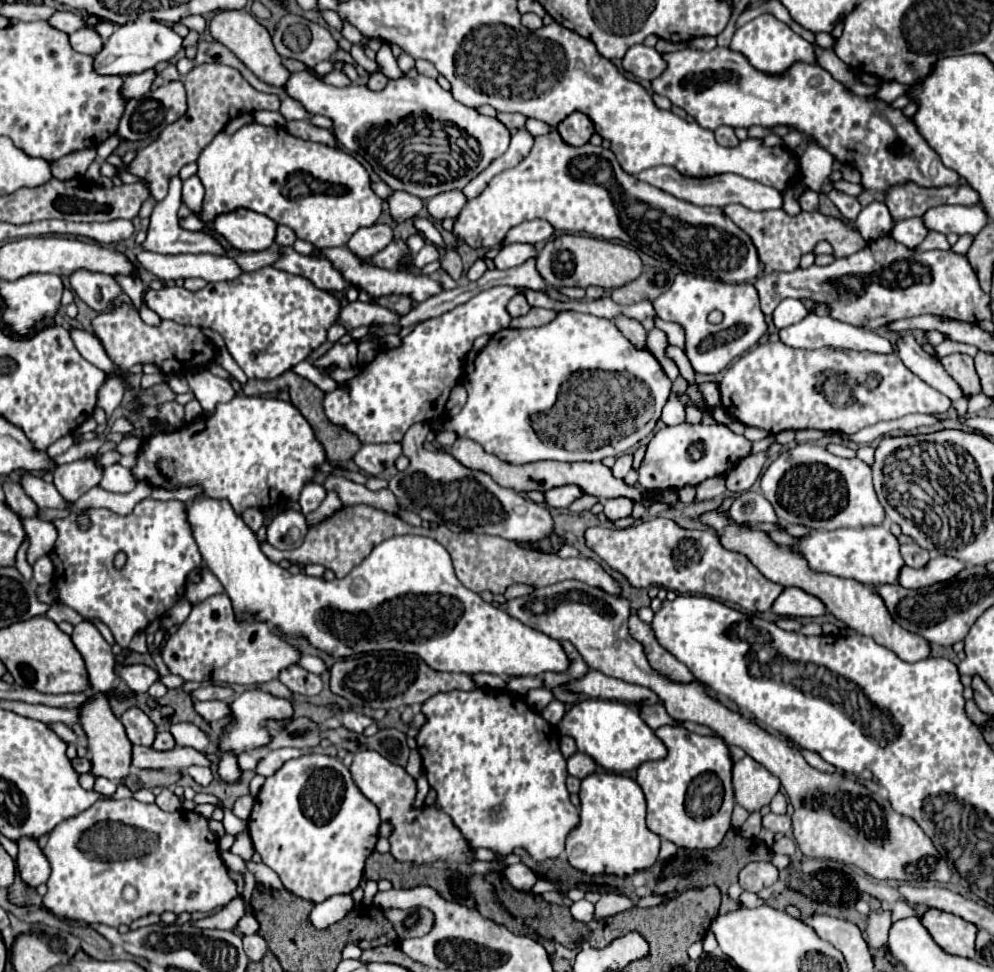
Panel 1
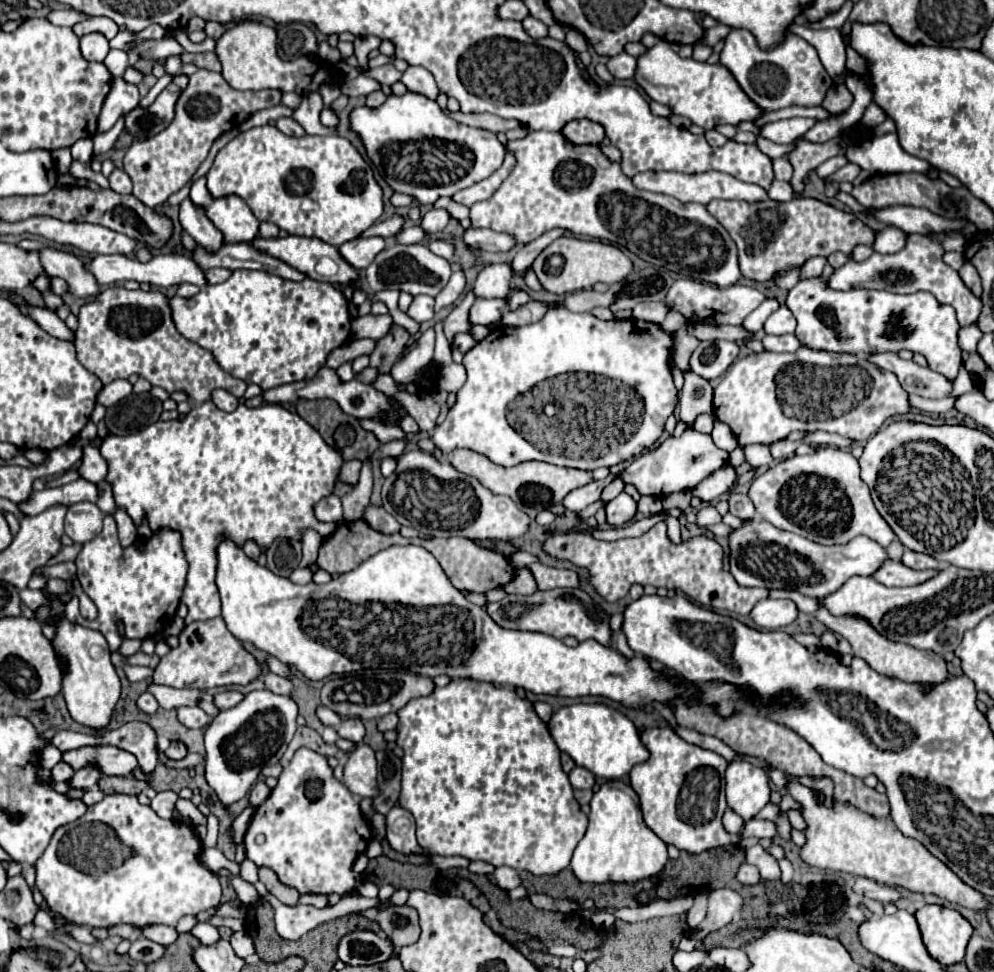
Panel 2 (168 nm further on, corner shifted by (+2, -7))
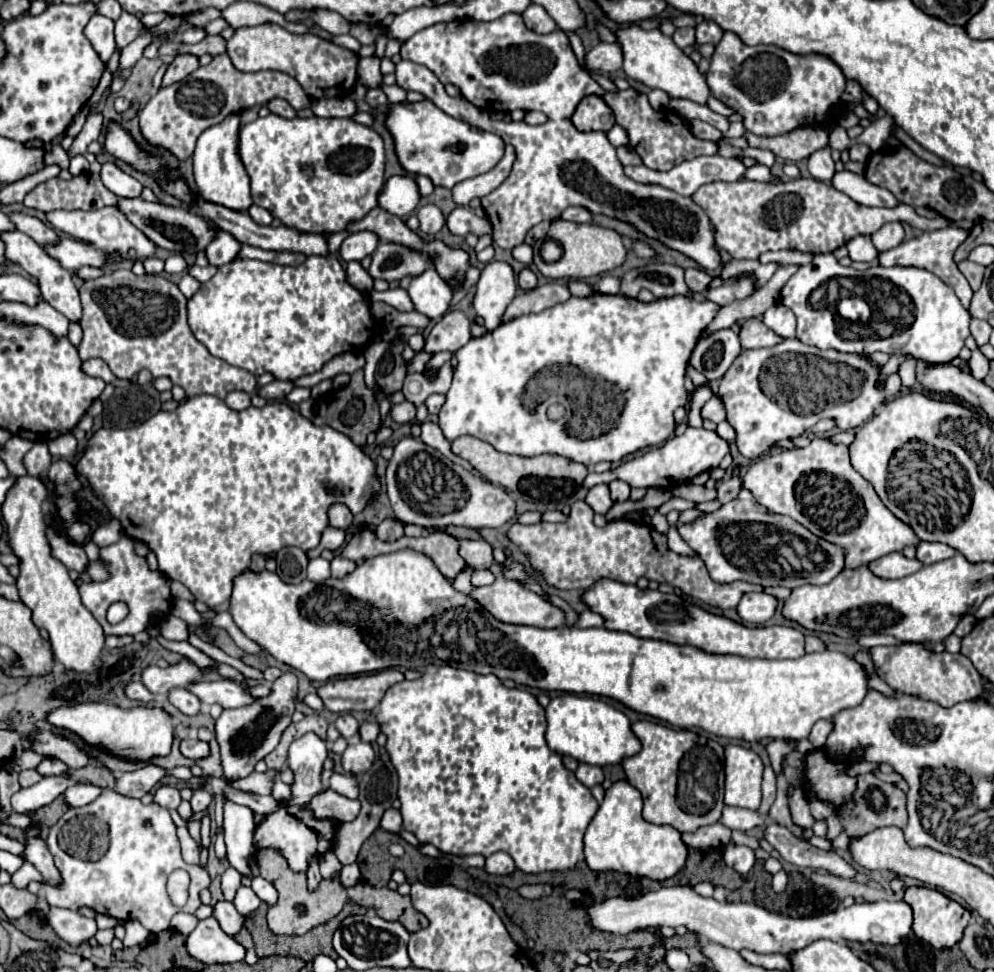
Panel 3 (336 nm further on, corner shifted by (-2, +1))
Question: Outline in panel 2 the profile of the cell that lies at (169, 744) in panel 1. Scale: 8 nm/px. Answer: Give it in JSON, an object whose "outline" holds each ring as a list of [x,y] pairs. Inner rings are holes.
{"outline":[[[171,742],[171,746],[165,750],[165,754],[171,760],[181,760],[187,756],[187,746],[183,742]]]}

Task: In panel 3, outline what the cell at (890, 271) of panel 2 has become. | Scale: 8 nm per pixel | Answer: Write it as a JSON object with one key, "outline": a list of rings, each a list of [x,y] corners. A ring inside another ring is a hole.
{"outline":[[[943,228],[943,230],[933,230],[933,232],[923,232],[919,238],[911,238],[911,240],[905,240],[901,242],[897,248],[891,248],[887,252],[881,252],[879,254],[879,266],[915,266],[915,268],[923,268],[923,270],[929,270],[933,272],[935,276],[939,276],[947,286],[951,286],[957,294],[957,298],[961,300],[961,304],[965,308],[969,308],[971,304],[971,296],[973,296],[973,290],[971,286],[967,284],[965,276],[959,272],[955,260],[953,260],[953,254],[955,250],[959,248],[959,244],[967,238],[969,232],[961,230],[961,228]]]}

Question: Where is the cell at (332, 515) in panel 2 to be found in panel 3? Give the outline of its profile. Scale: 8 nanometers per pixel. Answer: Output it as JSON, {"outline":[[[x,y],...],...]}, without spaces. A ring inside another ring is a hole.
{"outline":[[[339,502],[331,504],[327,516],[329,516],[329,524],[331,526],[343,528],[343,530],[347,530],[351,526],[351,522],[353,522],[353,514],[349,512],[349,508],[345,504],[339,504]]]}

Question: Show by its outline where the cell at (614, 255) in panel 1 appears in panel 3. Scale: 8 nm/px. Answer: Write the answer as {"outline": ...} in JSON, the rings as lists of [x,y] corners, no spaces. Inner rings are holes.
{"outline":[[[557,220],[557,222],[551,224],[551,230],[547,232],[547,240],[555,240],[557,244],[561,244],[563,246],[563,256],[561,256],[561,260],[557,260],[553,264],[547,264],[547,262],[541,260],[540,255],[540,248],[544,240],[539,240],[533,246],[533,263],[545,278],[583,280],[583,278],[591,278],[591,276],[611,272],[627,260],[627,248],[623,244],[621,234],[615,232],[615,230],[609,230],[609,228],[595,226],[595,224],[573,224],[573,222]]]}

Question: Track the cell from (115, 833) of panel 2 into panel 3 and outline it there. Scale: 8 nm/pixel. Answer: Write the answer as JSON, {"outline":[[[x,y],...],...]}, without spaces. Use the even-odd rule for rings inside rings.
{"outline":[[[109,788],[87,806],[69,808],[57,824],[51,826],[47,846],[61,882],[45,882],[41,872],[31,862],[25,862],[11,880],[17,888],[25,888],[31,880],[41,882],[49,906],[69,910],[87,906],[115,920],[137,920],[153,934],[167,930],[177,912],[195,912],[201,906],[201,890],[211,884],[209,872],[203,866],[193,866],[183,860],[177,824],[171,820],[167,808],[155,802],[145,806],[139,798],[129,798]],[[177,868],[187,870],[191,876],[185,906],[175,906],[167,894],[167,878]]]}

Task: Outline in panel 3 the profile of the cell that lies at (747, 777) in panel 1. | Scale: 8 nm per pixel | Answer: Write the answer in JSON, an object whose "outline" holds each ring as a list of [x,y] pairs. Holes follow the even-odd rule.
{"outline":[[[743,746],[725,748],[725,804],[757,810],[761,802],[763,762]]]}

